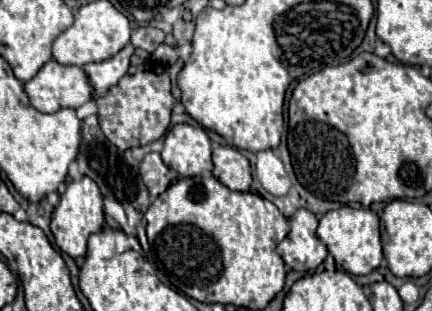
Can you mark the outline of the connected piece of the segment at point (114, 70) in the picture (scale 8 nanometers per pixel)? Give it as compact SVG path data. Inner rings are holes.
M128 44L110 60L82 66L82 70L86 72L90 86L92 86L92 100L104 96L104 92L108 92L108 88L118 84L118 80L128 72L132 54L134 54L134 46Z

